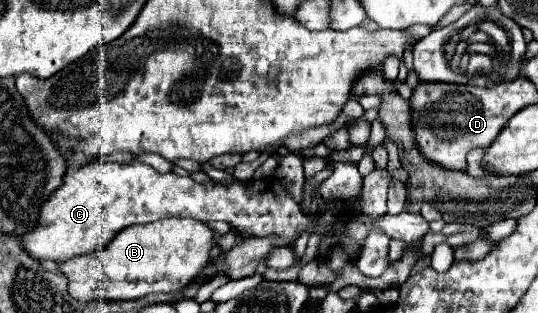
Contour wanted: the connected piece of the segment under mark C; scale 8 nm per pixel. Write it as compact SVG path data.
M94 161L86 163L84 167L68 167L62 187L58 187L58 191L54 191L54 195L42 203L42 211L38 213L38 227L22 237L22 247L32 259L64 263L76 255L102 249L118 231L130 225L144 225L170 217L198 219L202 223L226 221L248 237L278 235L280 247L290 245L302 231L320 231L320 257L324 257L328 249L336 245L344 247L350 259L356 259L362 249L354 241L346 239L346 217L338 217L332 225L322 225L322 219L314 221L302 215L300 205L288 195L276 177L230 185L200 185L192 177L178 177L174 173L160 175L142 161Z

